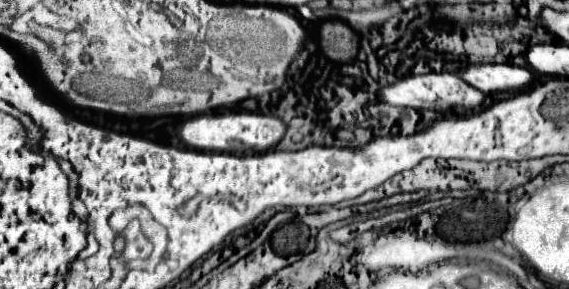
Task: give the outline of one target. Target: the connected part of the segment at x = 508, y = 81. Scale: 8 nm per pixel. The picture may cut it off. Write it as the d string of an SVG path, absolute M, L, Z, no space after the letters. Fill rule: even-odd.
M495 63L469 65L459 75L461 75L461 79L465 79L469 85L481 89L483 93L519 91L535 79L535 73L525 67L495 65Z

